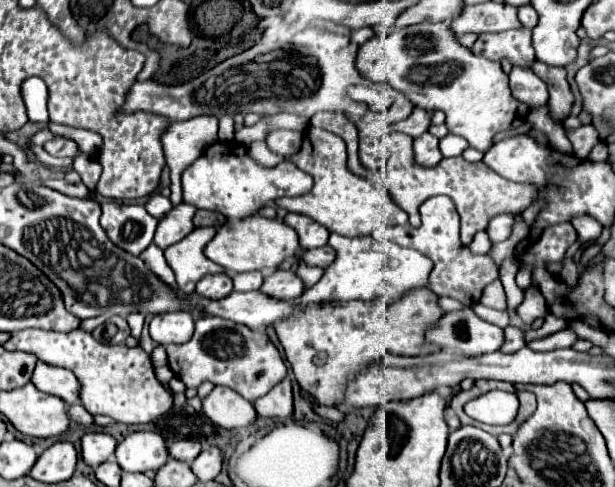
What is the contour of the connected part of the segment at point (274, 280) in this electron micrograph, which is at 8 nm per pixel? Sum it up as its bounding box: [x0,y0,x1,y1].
[261,270,303,300]

